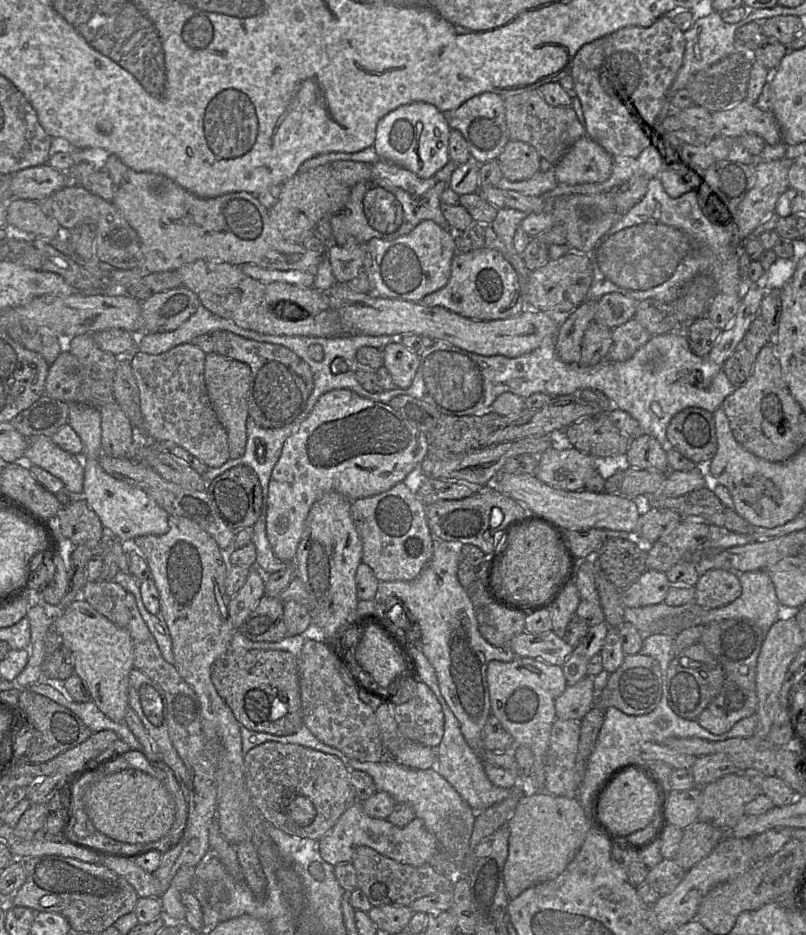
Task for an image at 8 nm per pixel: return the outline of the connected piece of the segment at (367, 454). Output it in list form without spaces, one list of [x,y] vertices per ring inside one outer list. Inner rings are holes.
[[[348,389],[331,390],[320,396],[311,414],[285,441],[269,481],[266,535],[274,555],[293,563],[304,523],[312,505],[328,492],[338,492],[354,501],[380,494],[403,482],[427,456],[429,435],[418,430],[389,405],[363,398]]]

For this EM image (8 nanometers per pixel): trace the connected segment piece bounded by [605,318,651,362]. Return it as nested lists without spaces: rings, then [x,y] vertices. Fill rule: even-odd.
[[[634,318],[612,329],[612,345],[605,359],[622,362],[630,359],[644,345],[650,333]]]

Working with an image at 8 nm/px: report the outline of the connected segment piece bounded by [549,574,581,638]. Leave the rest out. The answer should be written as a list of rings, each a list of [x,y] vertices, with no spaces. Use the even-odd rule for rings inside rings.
[[[572,574],[567,578],[549,609],[552,631],[561,638],[581,601],[574,577],[575,574]]]

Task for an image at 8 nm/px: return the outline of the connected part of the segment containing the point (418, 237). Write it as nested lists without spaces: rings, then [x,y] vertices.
[[[420,222],[410,233],[394,240],[372,238],[366,243],[367,254],[363,263],[363,272],[369,280],[368,294],[375,297],[401,299],[419,302],[423,297],[446,285],[450,278],[451,261],[456,254],[455,233],[444,229],[435,222]]]

